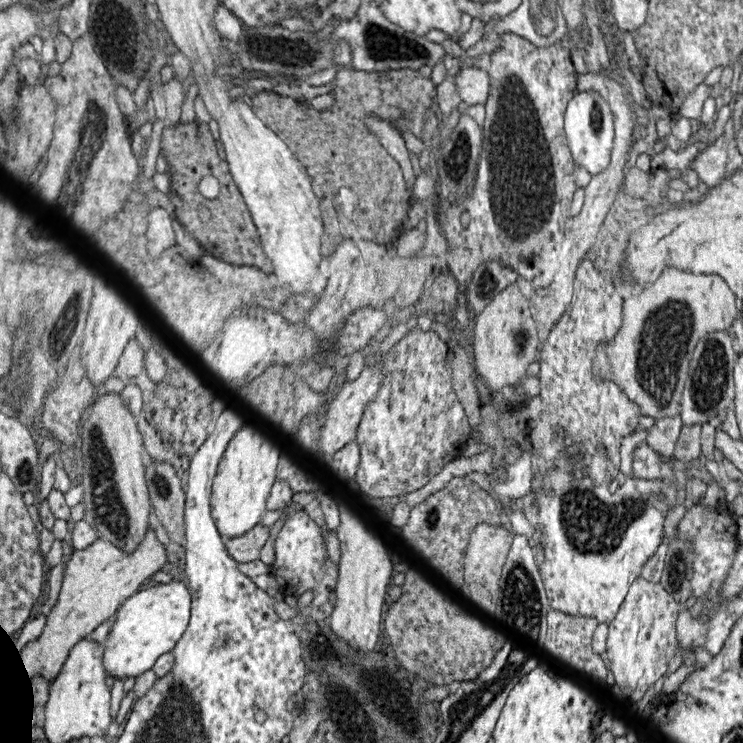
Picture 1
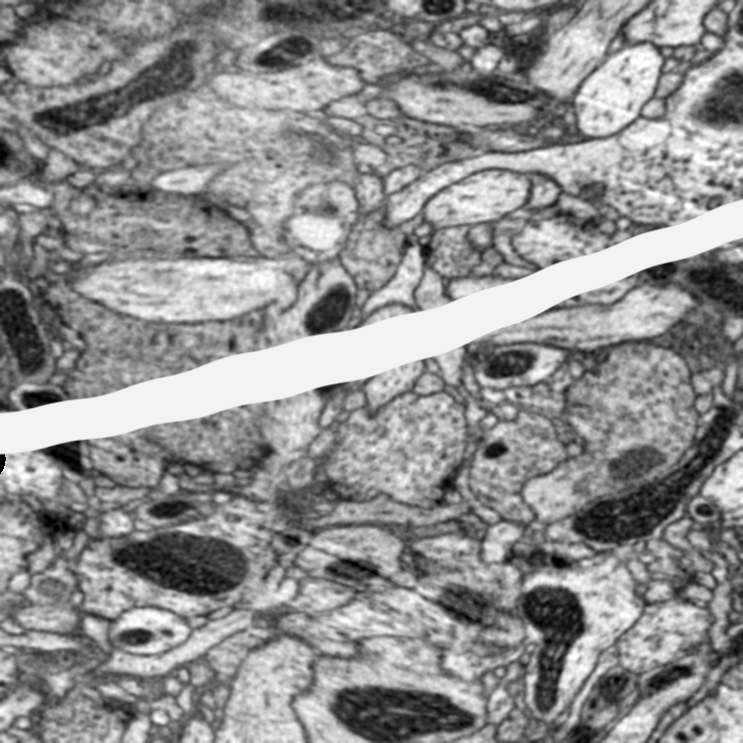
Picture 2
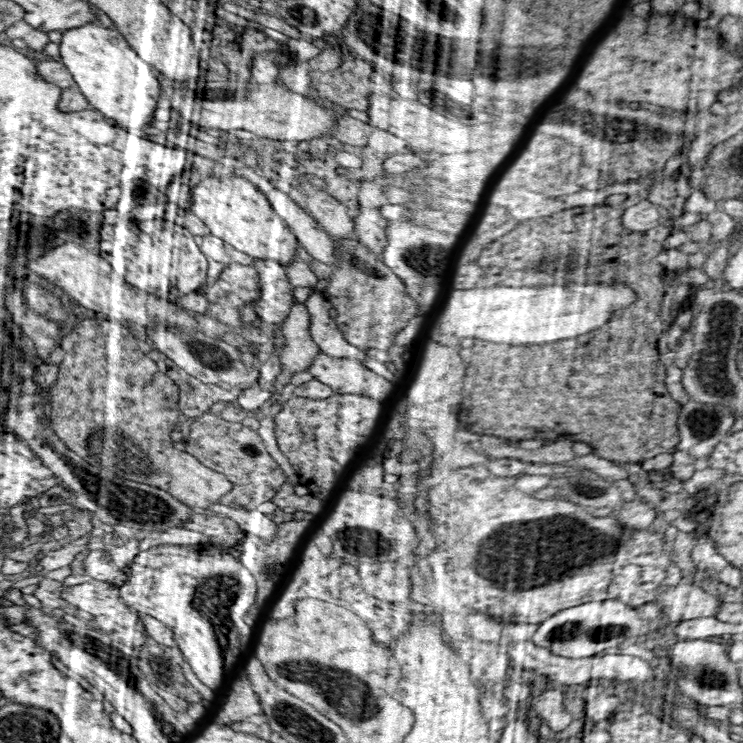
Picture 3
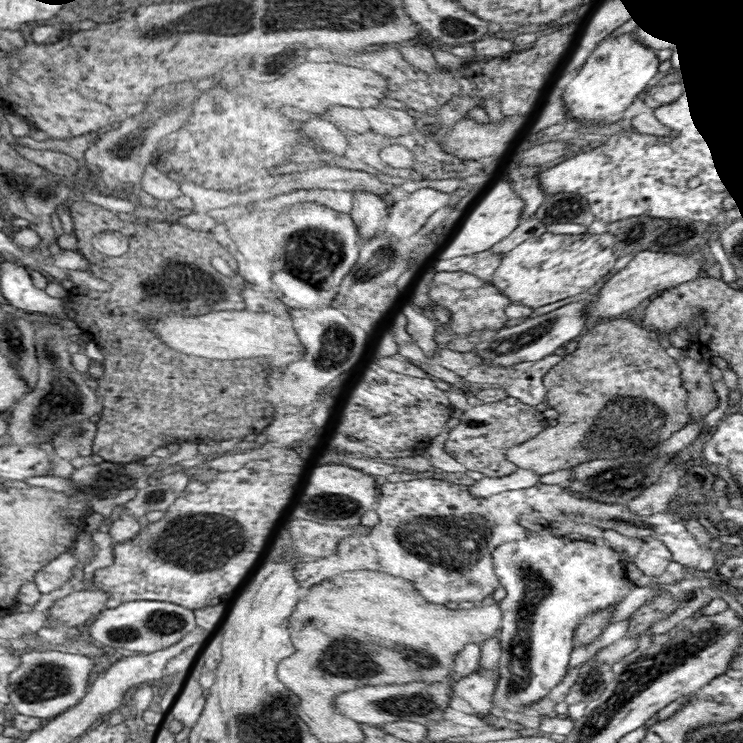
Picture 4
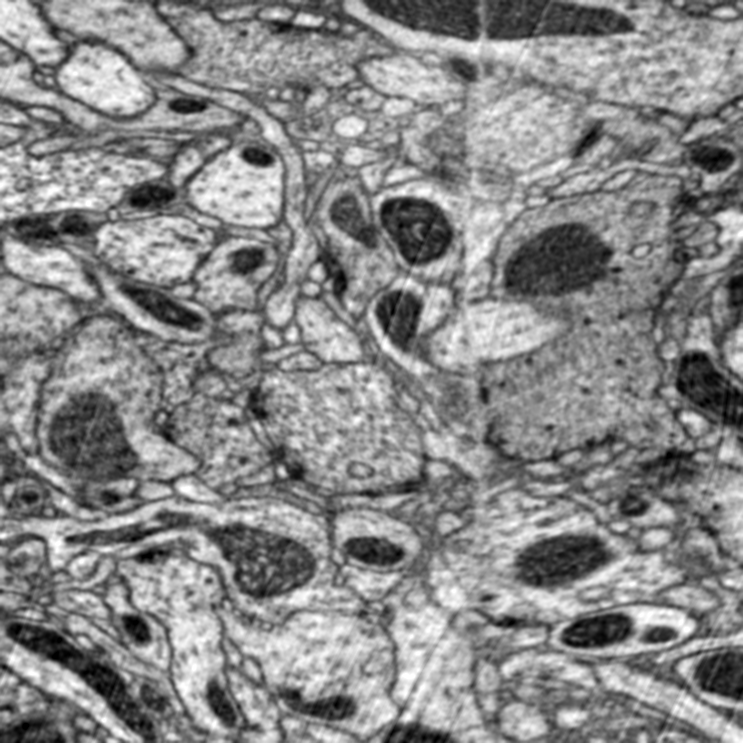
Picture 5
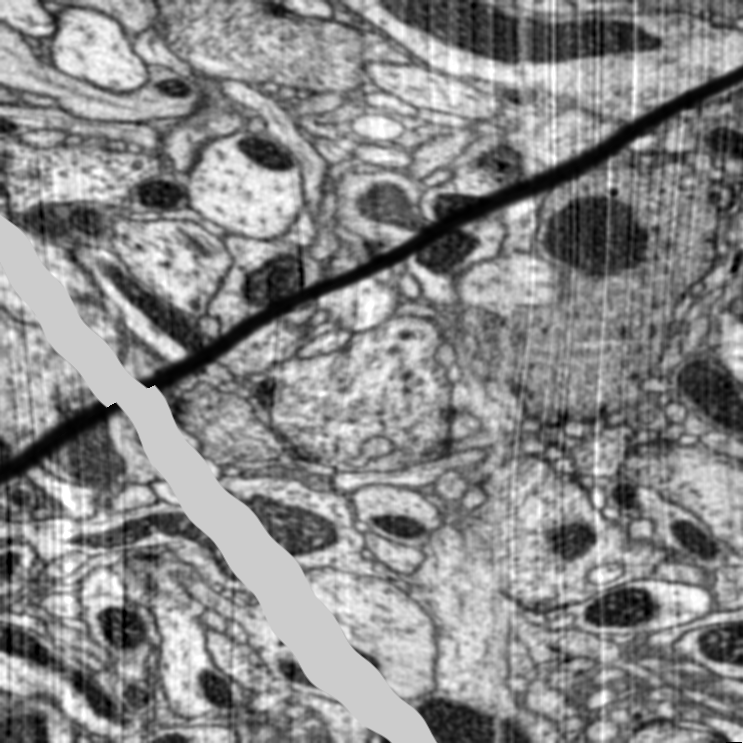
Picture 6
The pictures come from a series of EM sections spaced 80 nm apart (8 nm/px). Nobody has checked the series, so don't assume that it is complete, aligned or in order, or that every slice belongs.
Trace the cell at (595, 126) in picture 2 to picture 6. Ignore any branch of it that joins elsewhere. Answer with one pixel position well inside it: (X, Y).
(92, 48)

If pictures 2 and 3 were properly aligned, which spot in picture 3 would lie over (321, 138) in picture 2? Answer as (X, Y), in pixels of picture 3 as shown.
(421, 184)

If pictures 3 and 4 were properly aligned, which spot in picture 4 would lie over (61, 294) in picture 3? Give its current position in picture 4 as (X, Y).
(657, 296)

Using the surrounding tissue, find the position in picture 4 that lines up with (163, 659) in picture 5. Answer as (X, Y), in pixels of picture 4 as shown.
(576, 650)

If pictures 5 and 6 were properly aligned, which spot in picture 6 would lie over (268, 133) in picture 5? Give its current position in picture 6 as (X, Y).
(271, 127)

